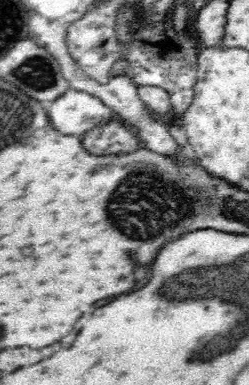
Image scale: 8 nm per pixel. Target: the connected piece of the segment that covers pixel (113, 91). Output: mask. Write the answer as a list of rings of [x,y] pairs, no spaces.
[[[55,55],[55,57],[63,65],[65,77],[71,82],[72,87],[101,98],[113,110],[117,119],[133,131],[140,143],[157,153],[173,153],[175,151],[177,141],[165,130],[165,126],[157,118],[156,113],[150,110],[141,100],[138,87],[133,86],[127,76],[115,76],[111,78],[109,83],[100,84],[98,81],[91,79],[84,71],[79,71],[77,65],[73,65],[73,59],[69,55]]]

